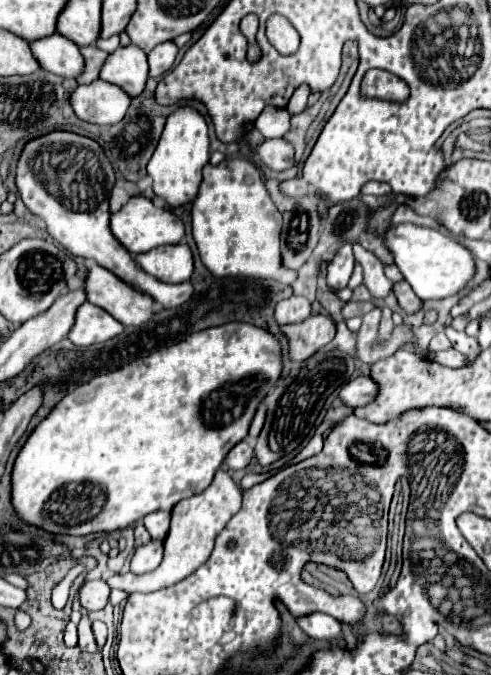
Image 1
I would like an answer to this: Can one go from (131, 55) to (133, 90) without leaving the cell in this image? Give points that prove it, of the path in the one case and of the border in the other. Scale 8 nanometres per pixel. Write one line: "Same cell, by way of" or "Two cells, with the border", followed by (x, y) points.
Same cell, by way of (133, 73)

